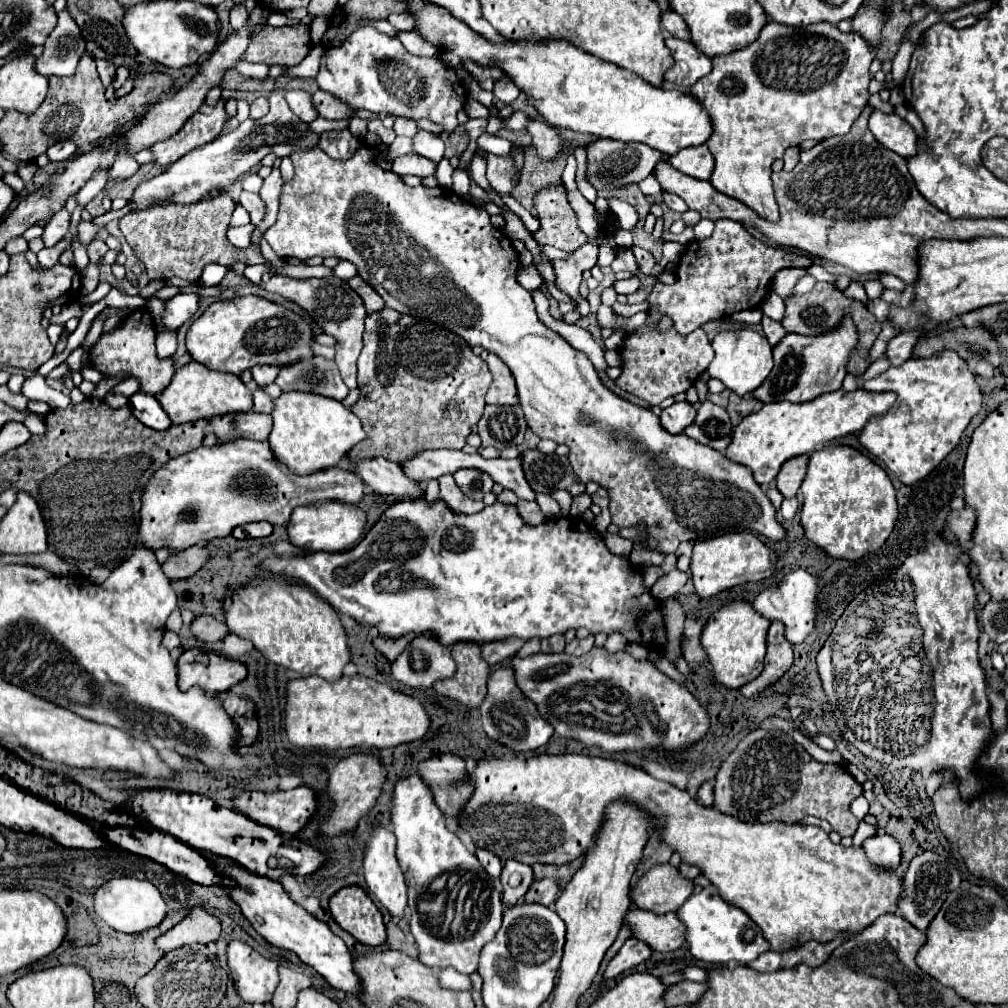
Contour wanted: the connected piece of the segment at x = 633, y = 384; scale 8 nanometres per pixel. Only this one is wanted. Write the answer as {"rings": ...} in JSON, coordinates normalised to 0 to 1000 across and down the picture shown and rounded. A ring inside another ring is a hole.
{"rings":[[[637,325],[631,331],[619,335],[615,349],[619,363],[611,381],[617,387],[641,397],[645,403],[651,403],[663,393],[671,393],[673,389],[681,389],[708,355],[706,343],[696,325],[683,333],[673,331],[669,325],[661,331],[653,331],[649,325]]]}

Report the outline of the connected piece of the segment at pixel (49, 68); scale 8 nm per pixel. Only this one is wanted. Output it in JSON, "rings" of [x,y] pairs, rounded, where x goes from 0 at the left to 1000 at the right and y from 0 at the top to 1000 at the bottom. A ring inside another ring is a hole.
{"rings":[[[62,10],[58,24],[44,44],[44,54],[36,60],[36,67],[42,75],[71,75],[79,56],[83,56],[83,38],[71,16]]]}

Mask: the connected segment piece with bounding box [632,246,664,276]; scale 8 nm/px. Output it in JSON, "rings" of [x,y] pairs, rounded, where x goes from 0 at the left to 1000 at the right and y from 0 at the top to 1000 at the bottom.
{"rings":[[[627,244],[627,250],[629,250],[631,258],[633,258],[633,264],[635,264],[635,270],[637,272],[651,274],[658,269],[659,263],[651,262],[649,256],[647,256],[647,252],[643,248],[633,246],[633,244]]]}

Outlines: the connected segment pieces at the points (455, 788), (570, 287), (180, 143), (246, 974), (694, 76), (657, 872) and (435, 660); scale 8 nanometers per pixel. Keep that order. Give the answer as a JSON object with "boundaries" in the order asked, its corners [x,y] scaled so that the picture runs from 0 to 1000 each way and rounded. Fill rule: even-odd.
{"boundaries":[[[[452,748],[429,750],[415,758],[415,770],[429,784],[431,796],[450,813],[468,786],[468,782],[460,778],[462,768],[460,754]]],[[[587,240],[569,248],[562,258],[548,258],[552,270],[552,286],[563,296],[567,296],[569,308],[575,310],[575,313],[581,313],[585,306],[583,298],[575,294],[573,284],[577,280],[577,270],[591,264],[591,258],[593,258],[593,244]]],[[[218,97],[212,105],[200,101],[198,109],[183,121],[183,125],[171,135],[165,137],[163,141],[155,141],[155,145],[149,145],[149,151],[153,151],[153,165],[165,167],[173,163],[179,155],[183,155],[187,149],[204,143],[212,139],[222,123],[224,123],[224,107],[222,107],[222,97]]],[[[230,933],[226,937],[226,960],[232,980],[242,994],[268,994],[270,984],[276,978],[276,954],[258,948],[238,933]]],[[[661,38],[661,46],[667,46],[667,58],[669,65],[659,73],[659,79],[683,87],[696,75],[700,75],[706,69],[704,58],[696,54],[687,42],[675,40],[675,38]]],[[[665,857],[647,859],[633,875],[627,885],[629,897],[633,901],[645,903],[649,907],[671,905],[683,889],[688,885],[688,877],[673,867],[673,861]]],[[[415,631],[389,657],[389,673],[407,683],[429,683],[431,677],[448,673],[452,659],[446,643],[429,633]]]]}

